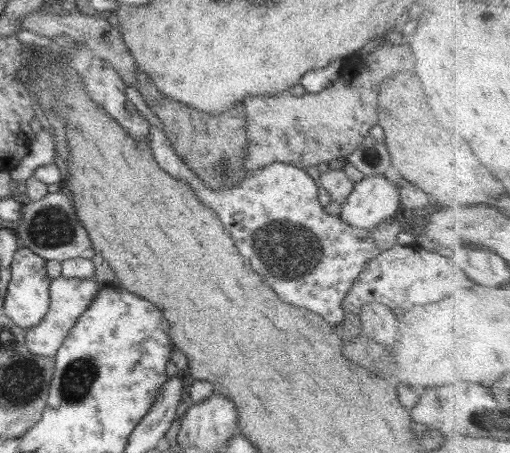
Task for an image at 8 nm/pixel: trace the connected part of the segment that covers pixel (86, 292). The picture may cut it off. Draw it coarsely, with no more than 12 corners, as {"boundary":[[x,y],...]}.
{"boundary":[[95,277],[52,280],[49,311],[26,329],[27,349],[54,357],[103,287]]}

